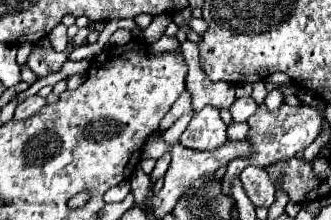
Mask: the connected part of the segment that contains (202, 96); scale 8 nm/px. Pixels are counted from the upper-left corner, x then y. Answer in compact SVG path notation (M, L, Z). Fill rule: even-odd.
M182 42L178 46L180 56L184 58L188 66L186 74L186 90L192 94L192 108L194 112L202 110L202 106L214 106L214 108L230 108L230 102L234 102L234 86L228 82L212 82L206 78L202 66L200 66L200 56L198 56L198 46L194 42Z

